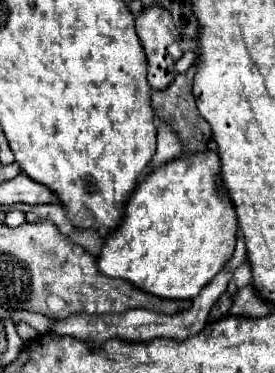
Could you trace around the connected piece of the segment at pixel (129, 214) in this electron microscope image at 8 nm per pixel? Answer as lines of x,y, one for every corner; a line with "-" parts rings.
203,150
169,160
165,166
147,174
125,206
121,226
105,240
99,268
105,276
131,280
137,288
173,300
195,298
205,284
209,284
221,268
229,262
237,240
237,214
229,198
219,194
217,180
221,174
221,160
215,150

